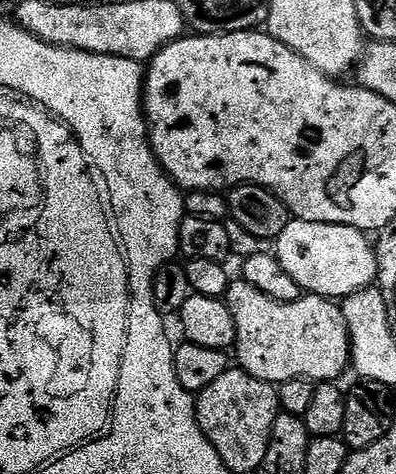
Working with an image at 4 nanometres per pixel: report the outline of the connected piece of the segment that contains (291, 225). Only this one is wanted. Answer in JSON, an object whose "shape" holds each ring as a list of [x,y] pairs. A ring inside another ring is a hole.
{"shape":[[[291,218],[276,239],[276,255],[280,266],[284,266],[284,270],[288,270],[292,278],[296,278],[303,293],[311,296],[325,296],[335,302],[360,291],[361,288],[371,287],[378,278],[378,254],[375,245],[367,233],[352,226]]]}

